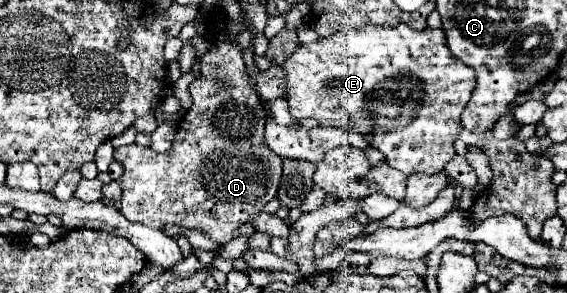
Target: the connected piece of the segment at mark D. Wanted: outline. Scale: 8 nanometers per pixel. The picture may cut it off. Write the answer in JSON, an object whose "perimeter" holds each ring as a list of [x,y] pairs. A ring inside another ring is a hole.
{"perimeter":[[[220,17],[210,25],[210,29],[214,45],[212,49],[208,49],[208,53],[200,57],[202,77],[190,83],[194,103],[190,111],[184,113],[170,151],[156,153],[152,151],[152,147],[140,147],[132,143],[126,147],[118,147],[114,151],[114,159],[120,161],[124,167],[124,173],[120,177],[120,211],[126,215],[126,219],[144,223],[154,229],[162,229],[164,225],[198,229],[204,235],[208,235],[214,243],[226,245],[228,241],[238,237],[240,225],[256,217],[262,211],[262,207],[276,197],[282,175],[282,159],[274,155],[274,151],[270,151],[270,147],[266,145],[266,119],[260,105],[260,97],[256,95],[254,87],[250,87],[250,79],[246,79],[246,65],[242,61],[240,49],[230,41],[230,37],[244,31],[244,27]],[[220,77],[228,79],[232,85],[222,85],[218,81]]]}

